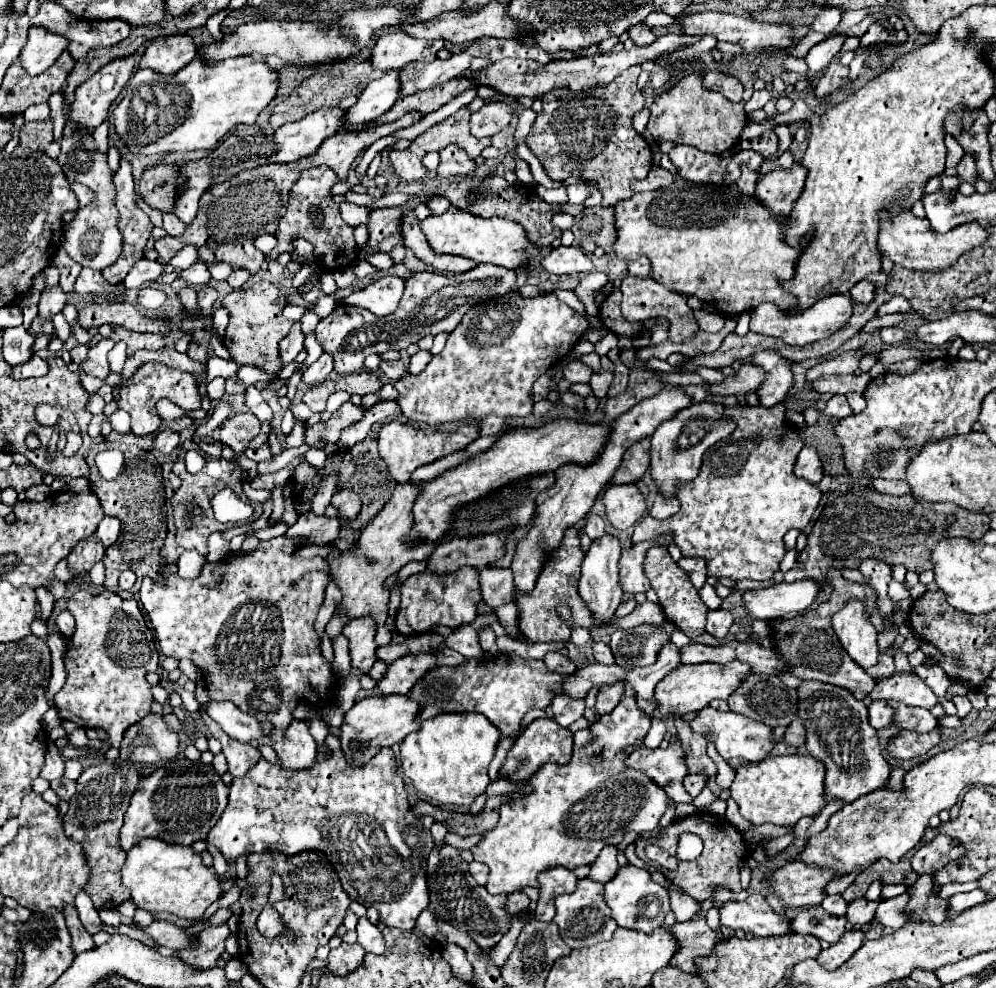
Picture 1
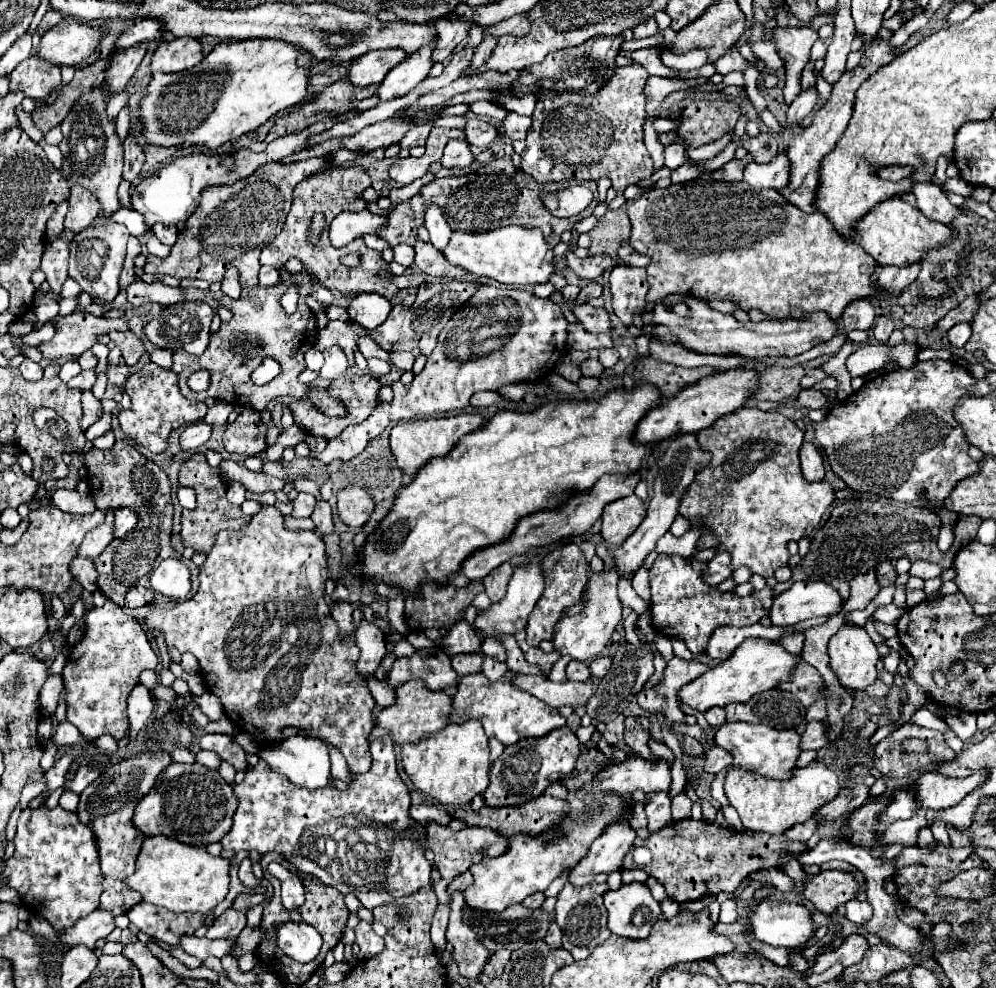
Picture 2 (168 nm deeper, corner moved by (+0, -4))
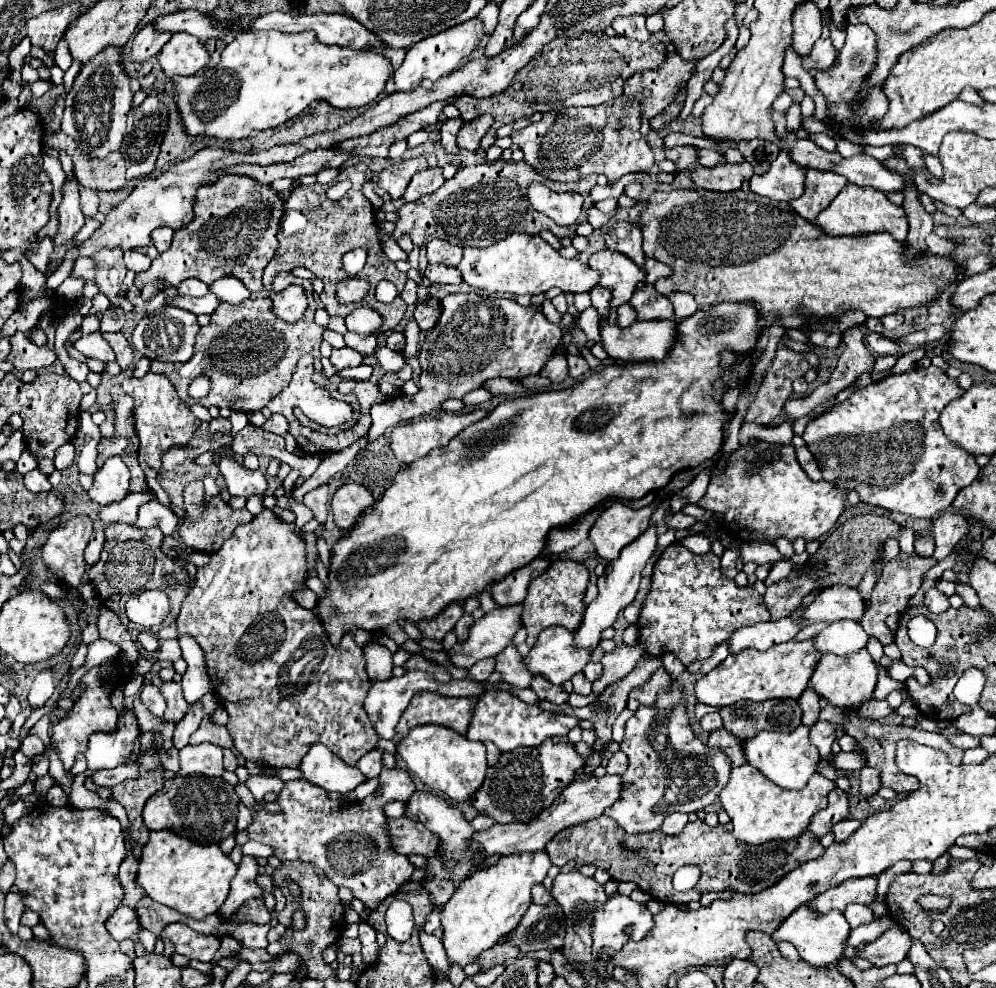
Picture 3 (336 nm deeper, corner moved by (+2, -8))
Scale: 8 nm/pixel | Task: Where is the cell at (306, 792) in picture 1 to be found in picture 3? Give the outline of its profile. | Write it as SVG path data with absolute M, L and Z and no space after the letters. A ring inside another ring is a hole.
M383 767L379 785L381 787L371 797L365 797L359 803L349 803L343 799L327 799L327 791L303 779L287 781L277 801L285 813L273 815L265 811L263 807L265 801L257 803L253 823L245 831L237 833L237 845L243 845L247 841L259 841L271 845L281 861L313 863L321 867L337 887L341 885L347 887L367 907L375 907L383 903L389 895L397 893L397 889L403 883L409 883L409 877L415 871L409 859L395 853L389 845L383 805L387 801L407 801L417 789L417 785L413 777L399 767L397 769ZM335 847L337 853L333 857Z

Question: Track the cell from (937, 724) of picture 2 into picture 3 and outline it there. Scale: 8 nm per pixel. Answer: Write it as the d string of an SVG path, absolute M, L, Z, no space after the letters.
M953 735L953 737L949 737L955 745L959 745L959 747L963 747L963 749L975 749L975 747L979 747L979 737L973 737L973 735Z

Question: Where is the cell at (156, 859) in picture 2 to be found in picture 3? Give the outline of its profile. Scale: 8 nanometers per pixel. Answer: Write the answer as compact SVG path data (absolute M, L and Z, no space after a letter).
M151 831L139 861L137 883L153 901L191 915L193 919L203 919L219 911L229 895L229 881L235 873L237 865L221 851L219 845L197 845L175 835L175 831Z

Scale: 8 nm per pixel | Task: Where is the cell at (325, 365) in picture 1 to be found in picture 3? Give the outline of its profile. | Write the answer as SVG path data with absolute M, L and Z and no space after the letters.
M343 347L343 349L333 349L331 353L331 363L337 367L337 371L343 371L347 367L357 367L363 363L363 355L355 349L349 349L349 347Z

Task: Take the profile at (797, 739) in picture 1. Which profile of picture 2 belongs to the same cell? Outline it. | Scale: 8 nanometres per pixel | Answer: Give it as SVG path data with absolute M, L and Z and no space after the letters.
M809 721L805 733L801 735L801 749L821 749L825 745L825 725L821 721Z

